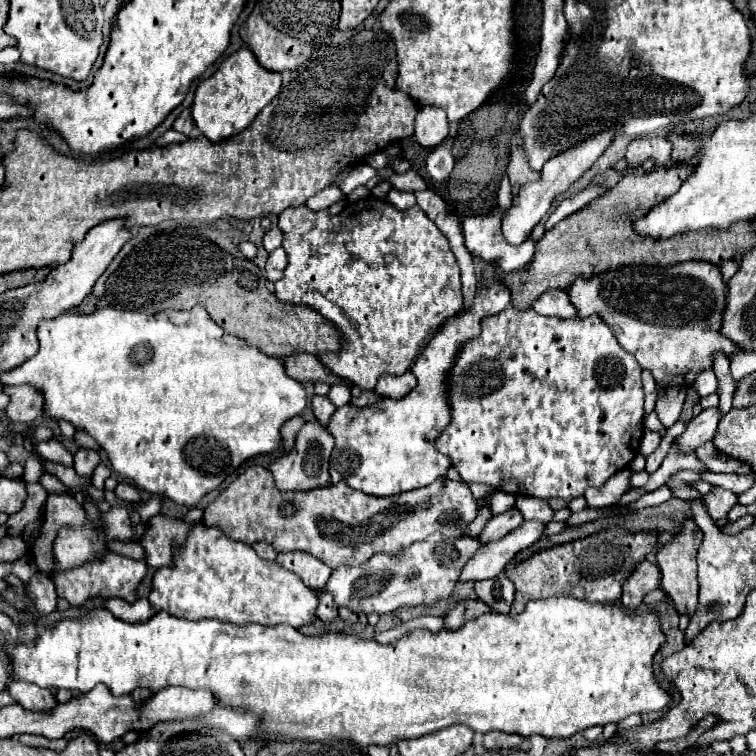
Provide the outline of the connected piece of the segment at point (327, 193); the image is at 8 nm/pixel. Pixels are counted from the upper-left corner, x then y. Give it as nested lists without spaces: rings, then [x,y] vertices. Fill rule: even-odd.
[[[324,188],[322,192],[318,192],[316,196],[312,196],[312,198],[308,198],[306,200],[306,206],[308,208],[312,208],[312,210],[326,210],[326,208],[330,208],[332,204],[336,204],[336,202],[340,202],[340,200],[344,200],[344,194],[340,192],[340,188]]]

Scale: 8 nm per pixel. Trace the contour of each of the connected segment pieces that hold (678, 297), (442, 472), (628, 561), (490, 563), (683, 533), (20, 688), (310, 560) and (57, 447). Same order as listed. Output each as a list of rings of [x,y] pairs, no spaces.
[[[684,262],[674,266],[618,268],[592,280],[578,280],[568,294],[578,308],[578,316],[602,316],[620,346],[636,356],[642,370],[652,372],[656,392],[646,396],[646,416],[654,410],[658,390],[666,386],[690,386],[698,372],[712,368],[712,354],[716,350],[726,354],[734,354],[736,350],[718,332],[726,300],[726,284],[722,284],[718,266]]]
[[[492,264],[492,266],[484,268],[482,288],[478,290],[478,294],[474,298],[472,310],[460,312],[458,316],[448,318],[444,322],[442,330],[430,340],[430,344],[426,346],[426,350],[422,352],[418,362],[412,366],[412,374],[416,374],[418,386],[412,394],[406,396],[406,400],[382,398],[382,402],[376,408],[358,408],[354,404],[346,404],[346,406],[338,408],[328,424],[328,432],[334,436],[334,442],[336,442],[334,452],[332,452],[332,464],[330,464],[330,482],[332,484],[346,482],[350,488],[360,490],[364,494],[372,494],[372,496],[396,496],[396,494],[402,494],[402,492],[408,492],[414,488],[428,486],[436,478],[446,476],[446,470],[450,466],[448,458],[440,456],[440,452],[434,450],[434,440],[446,428],[446,424],[450,420],[448,402],[444,400],[444,376],[448,374],[448,368],[452,366],[456,348],[460,348],[460,344],[464,340],[472,340],[480,334],[480,324],[484,318],[494,316],[508,306],[510,306],[508,288],[502,282],[498,282],[498,272],[496,272],[496,266]]]
[[[614,528],[608,532],[600,532],[534,554],[532,558],[520,562],[512,572],[508,572],[508,578],[516,586],[516,598],[510,616],[522,614],[524,606],[530,600],[546,600],[558,596],[574,596],[586,602],[616,604],[620,600],[622,582],[626,580],[628,572],[638,562],[642,562],[654,546],[656,546],[656,532],[632,534],[624,528]]]
[[[530,520],[524,522],[520,528],[516,528],[514,532],[508,532],[500,540],[484,544],[484,548],[480,548],[480,552],[476,552],[476,556],[472,556],[472,560],[468,560],[468,564],[464,566],[460,580],[466,582],[466,580],[496,578],[504,570],[504,566],[512,560],[512,556],[516,556],[520,550],[540,540],[544,536],[544,530],[546,528],[542,522]]]
[[[684,520],[682,530],[674,534],[674,538],[662,546],[656,554],[656,562],[662,570],[662,588],[664,592],[674,600],[676,608],[680,614],[694,614],[696,604],[698,604],[698,580],[696,580],[696,552],[702,542],[702,530],[694,524],[694,520]]]
[[[28,682],[8,684],[8,692],[20,706],[24,706],[30,712],[50,712],[58,704],[52,692],[44,688],[40,690],[36,688],[36,684],[28,684]]]
[[[306,552],[278,554],[276,562],[282,568],[294,572],[312,590],[324,590],[332,574],[332,570],[326,564],[320,564],[320,560],[316,560],[314,556],[308,556]]]
[[[53,438],[37,444],[35,450],[43,459],[62,463],[66,466],[72,466],[73,464],[72,453],[68,452],[61,442]]]

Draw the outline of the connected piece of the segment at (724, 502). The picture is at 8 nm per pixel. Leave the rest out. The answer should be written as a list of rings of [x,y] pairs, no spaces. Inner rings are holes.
[[[712,488],[712,492],[708,492],[704,496],[704,506],[706,506],[706,512],[708,516],[718,522],[718,520],[726,520],[728,518],[728,512],[738,504],[738,496],[730,490],[724,490],[724,488]]]

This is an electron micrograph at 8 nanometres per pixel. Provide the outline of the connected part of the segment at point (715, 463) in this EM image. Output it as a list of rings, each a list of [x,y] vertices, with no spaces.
[[[710,441],[706,444],[706,448],[700,448],[696,450],[696,458],[712,472],[736,472],[736,474],[750,474],[750,468],[732,458],[726,454],[720,453],[713,442]]]

